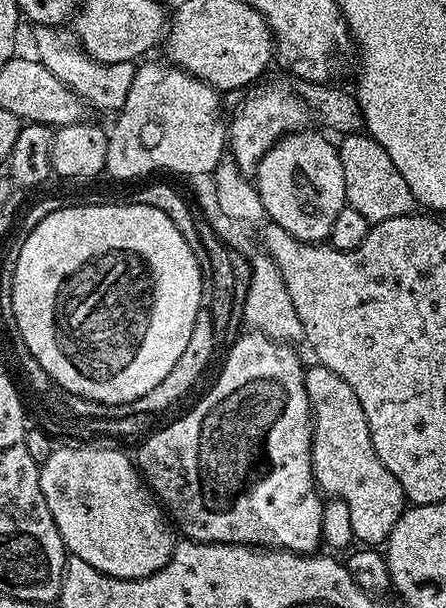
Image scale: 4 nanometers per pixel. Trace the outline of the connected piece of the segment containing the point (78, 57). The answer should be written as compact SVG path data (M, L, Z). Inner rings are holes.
M37 25L33 31L36 58L47 66L56 78L60 78L91 107L96 106L102 110L112 110L112 112L122 109L132 86L132 78L135 76L136 66L133 61L101 63L83 51L75 39L68 34L67 37L60 33L62 31L51 25Z

